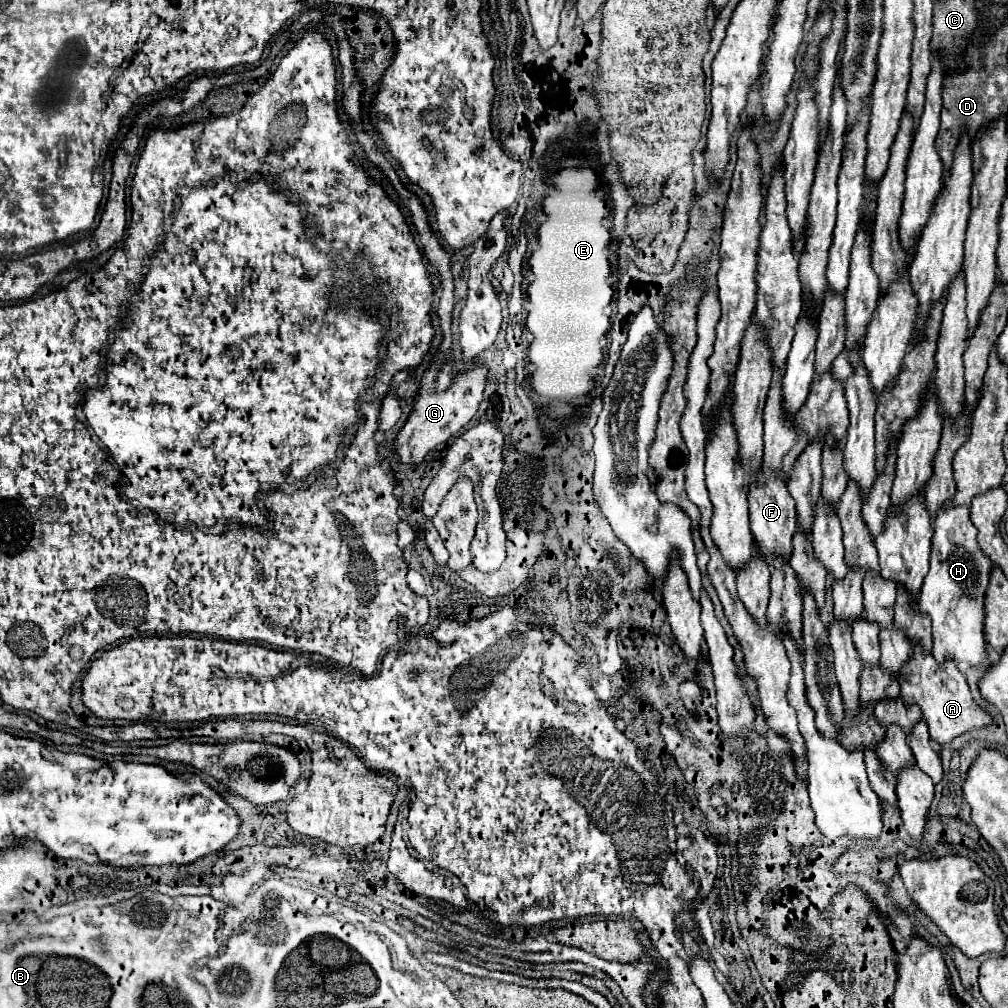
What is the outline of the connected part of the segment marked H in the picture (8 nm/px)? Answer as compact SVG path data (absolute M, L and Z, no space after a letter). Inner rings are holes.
M946 505L934 517L930 571L920 589L918 611L932 621L932 657L940 665L946 661L956 661L958 665L980 665L986 661L984 597L992 561L980 551L976 533L966 507Z

